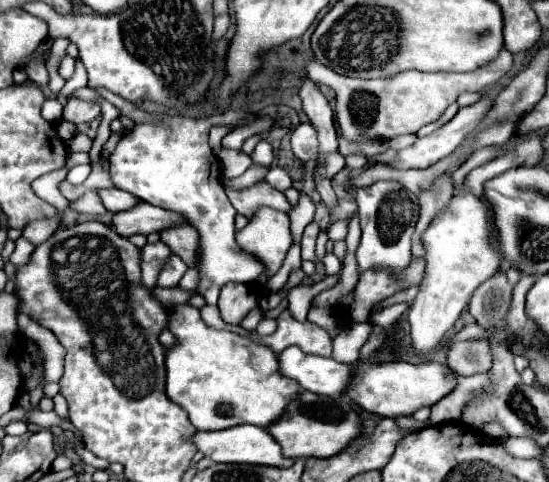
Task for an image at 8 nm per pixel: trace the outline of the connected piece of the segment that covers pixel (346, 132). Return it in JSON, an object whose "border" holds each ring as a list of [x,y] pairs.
{"border":[[[507,48],[499,52],[499,56],[487,66],[481,66],[479,70],[471,72],[399,72],[391,78],[379,78],[379,80],[363,80],[363,78],[347,78],[331,68],[323,66],[317,60],[307,60],[305,70],[309,78],[317,84],[327,84],[337,94],[337,124],[341,128],[341,134],[353,142],[363,138],[375,138],[375,140],[391,140],[401,134],[415,134],[421,126],[435,122],[449,104],[457,100],[461,92],[481,92],[485,86],[497,82],[513,64],[513,56]]]}

